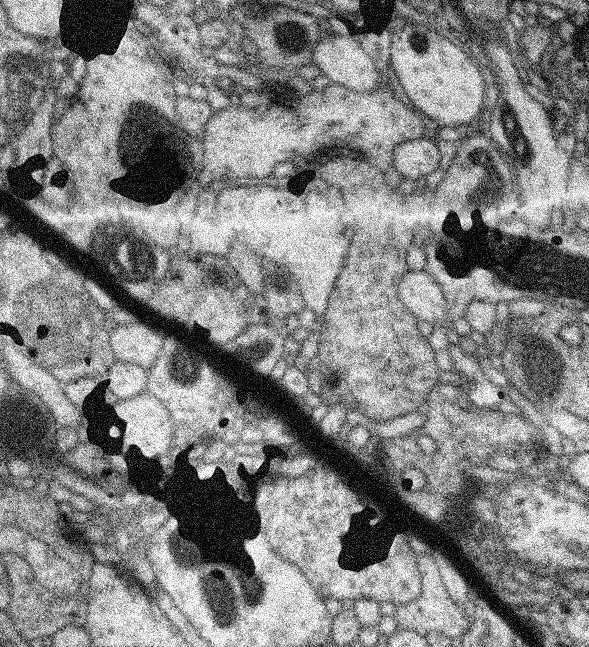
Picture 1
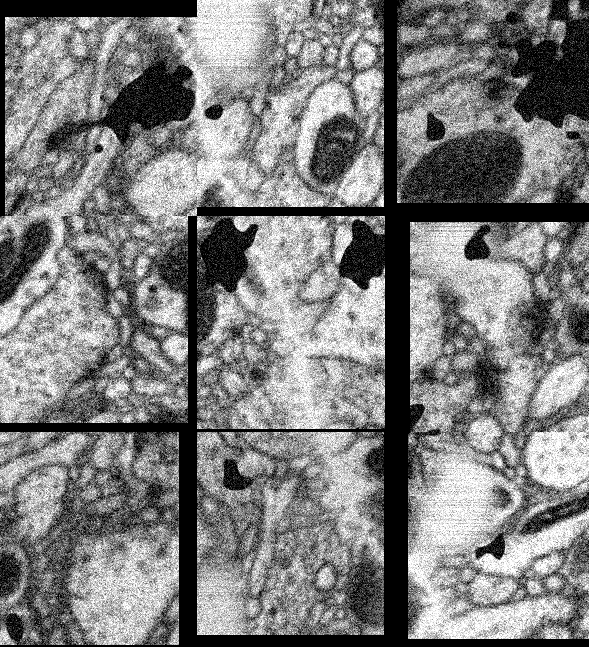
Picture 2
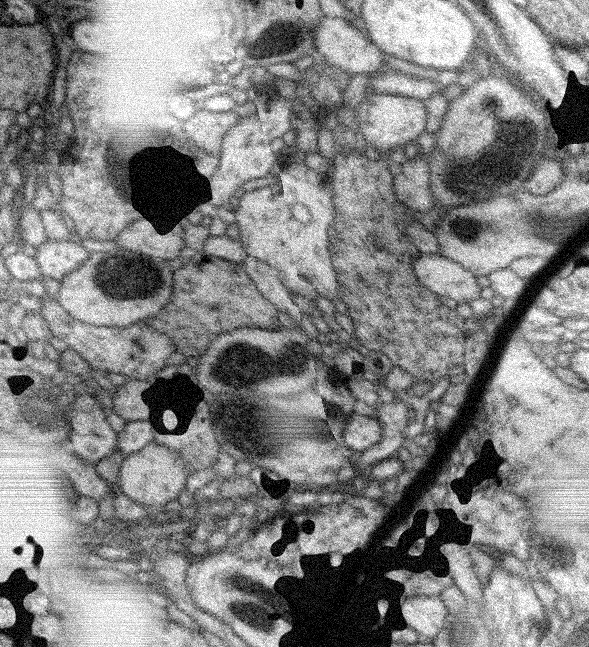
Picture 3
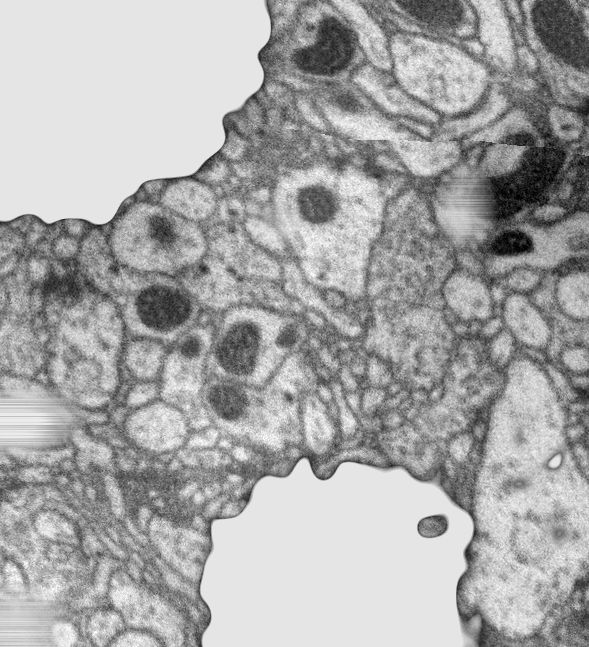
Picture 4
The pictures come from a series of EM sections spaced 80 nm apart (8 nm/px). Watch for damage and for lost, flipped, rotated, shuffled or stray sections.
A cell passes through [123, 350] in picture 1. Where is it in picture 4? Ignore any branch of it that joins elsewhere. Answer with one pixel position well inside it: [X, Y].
[144, 358]

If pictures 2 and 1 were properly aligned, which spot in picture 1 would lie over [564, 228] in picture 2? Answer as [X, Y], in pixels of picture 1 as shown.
[186, 79]

